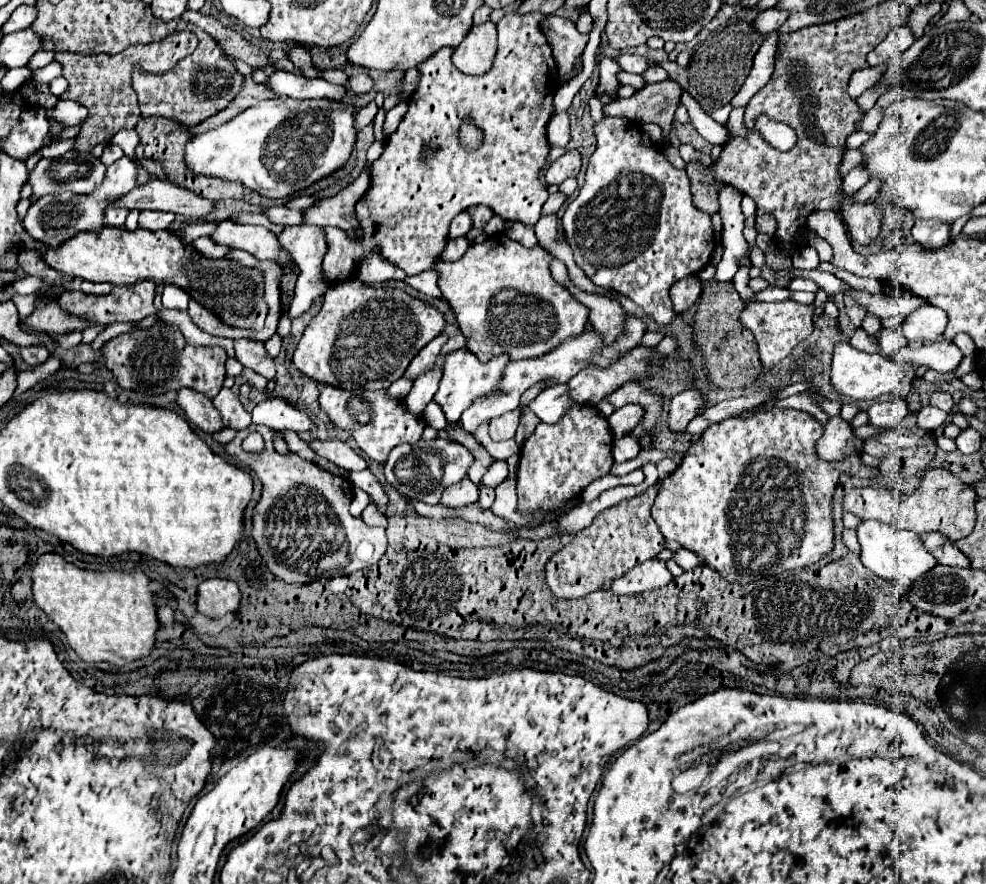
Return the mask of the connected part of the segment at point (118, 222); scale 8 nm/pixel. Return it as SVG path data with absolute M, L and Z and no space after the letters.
M110 205L105 210L104 221L106 225L111 227L123 227L127 215L129 215L129 209L117 207L117 205Z

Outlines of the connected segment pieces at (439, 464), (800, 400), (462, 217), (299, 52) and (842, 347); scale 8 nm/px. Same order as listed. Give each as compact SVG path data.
M435 439L435 441L417 441L417 443L405 443L397 445L387 463L385 463L385 477L387 481L405 497L415 497L423 503L437 505L441 497L441 485L449 487L463 477L467 477L467 469L473 463L473 455L459 443L455 441L445 441L445 439Z
M802 394L778 400L774 405L779 408L792 408L805 411L814 416L821 425L824 425L829 419L829 416L811 398Z
M465 211L465 213L459 213L459 215L451 221L449 237L451 237L451 239L455 239L455 237L463 237L463 235L467 235L467 233L471 231L471 225L473 225L471 215L469 215L467 211Z
M291 45L291 49L289 49L289 59L295 63L295 67L299 67L299 69L305 73L305 77L317 77L317 75L319 75L319 71L313 67L311 55L309 55L309 51L307 51L305 47Z
M839 343L835 347L831 363L831 383L841 395L847 395L855 401L879 399L881 395L893 393L901 379L903 379L903 369L893 359L885 359L877 353L871 355L865 351L857 351L849 343Z

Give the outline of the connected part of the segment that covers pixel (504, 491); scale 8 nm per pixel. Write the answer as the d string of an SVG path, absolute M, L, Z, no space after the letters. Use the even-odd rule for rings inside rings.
M519 457L515 459L507 459L509 463L509 477L497 487L497 497L495 497L495 503L493 503L493 513L497 517L503 517L507 519L509 523L513 523L515 527L523 525L521 515L517 513L517 495L515 495L515 471L517 471L517 463L519 463Z

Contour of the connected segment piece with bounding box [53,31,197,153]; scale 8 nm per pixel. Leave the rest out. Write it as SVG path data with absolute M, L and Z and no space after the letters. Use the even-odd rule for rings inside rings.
M175 31L161 41L153 41L149 45L133 45L115 55L73 55L73 53L55 53L55 61L63 67L63 77L67 79L69 87L59 99L71 99L89 109L87 119L83 121L77 137L75 137L75 151L89 153L99 143L109 143L113 131L119 129L133 129L139 119L139 103L131 84L132 72L135 69L145 73L163 74L171 71L179 59L191 55L197 47L197 35L191 31Z

